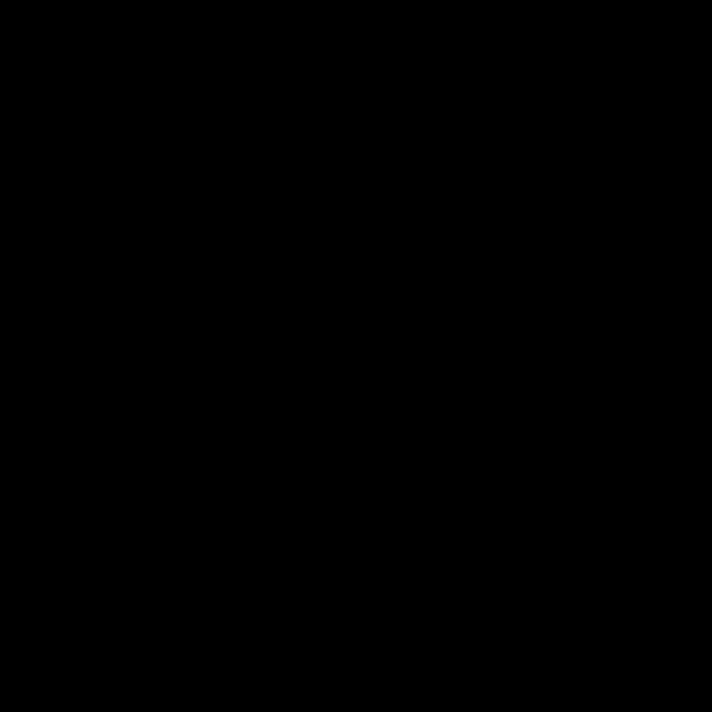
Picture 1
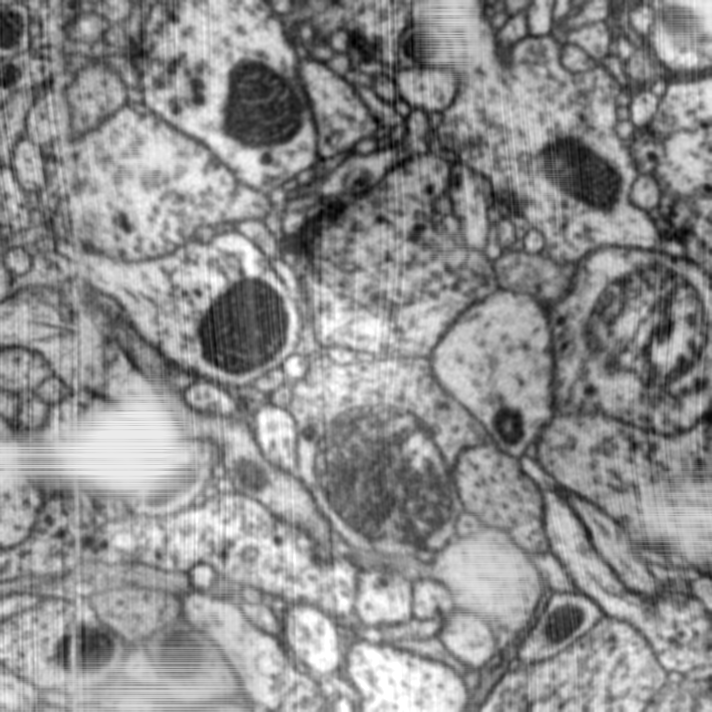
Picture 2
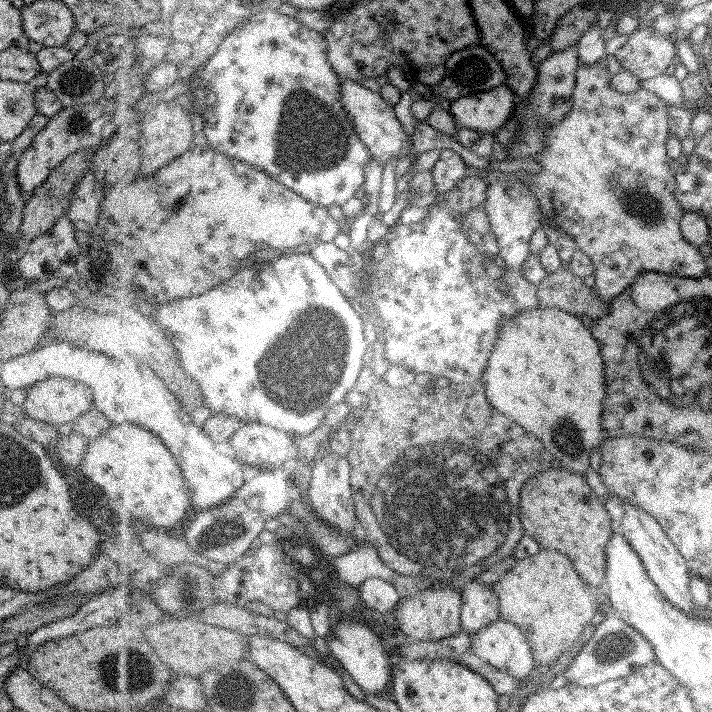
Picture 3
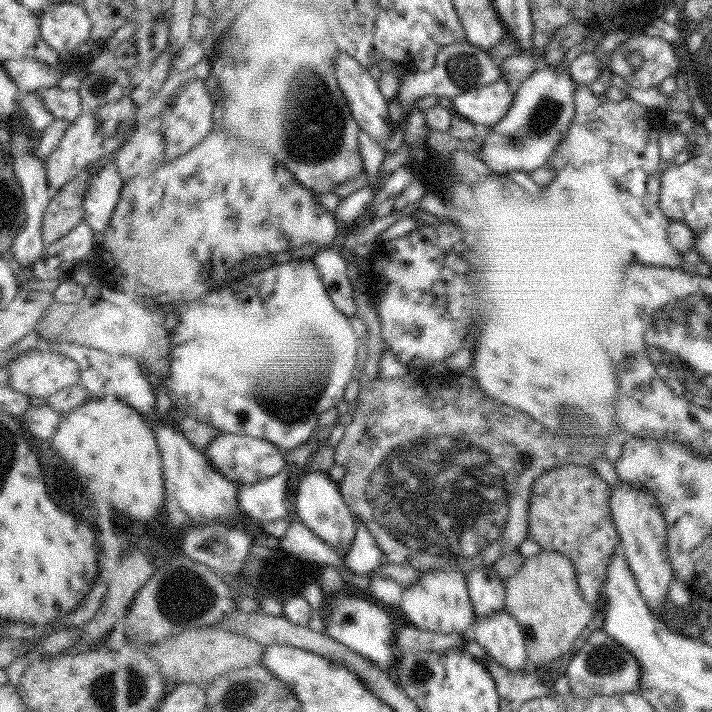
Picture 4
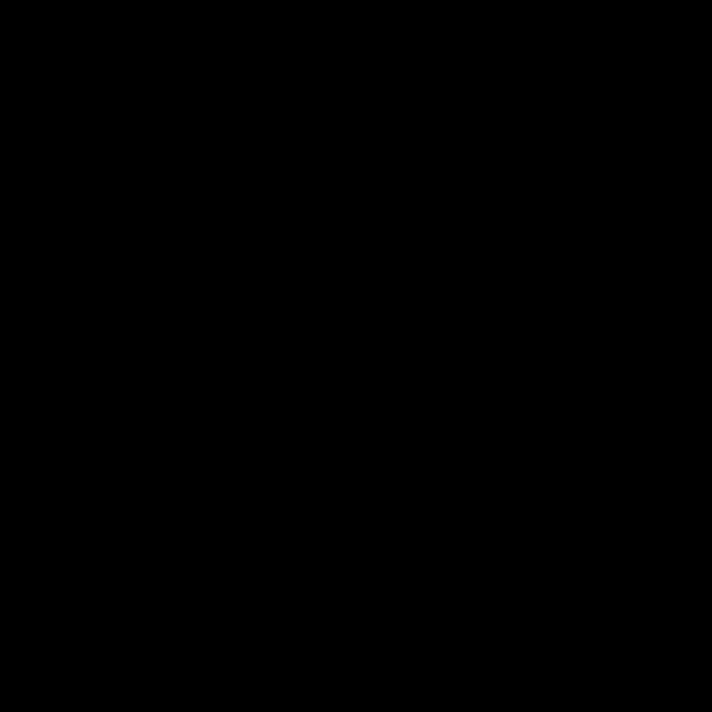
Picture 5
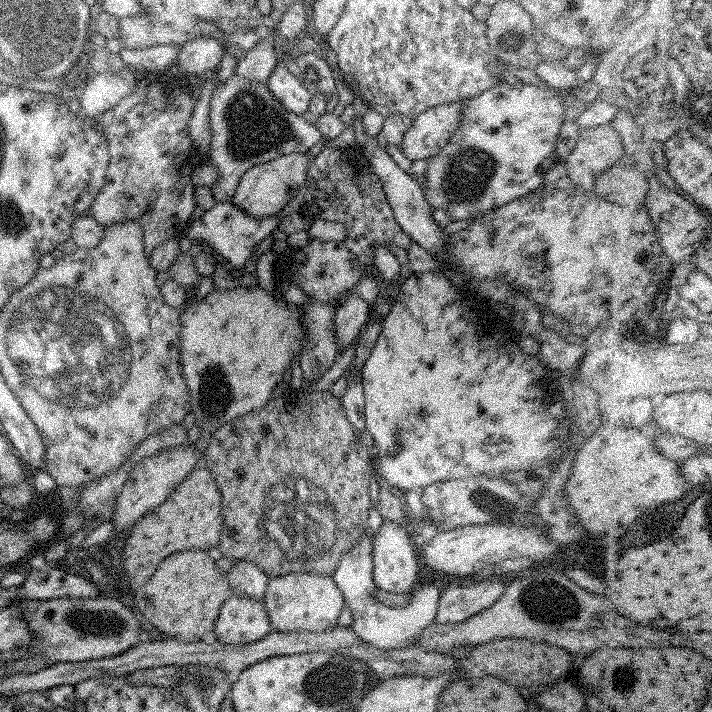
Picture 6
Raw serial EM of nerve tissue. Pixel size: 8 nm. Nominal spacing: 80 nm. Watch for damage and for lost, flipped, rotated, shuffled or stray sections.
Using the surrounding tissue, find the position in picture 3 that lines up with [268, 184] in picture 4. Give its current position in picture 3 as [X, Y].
[265, 191]

